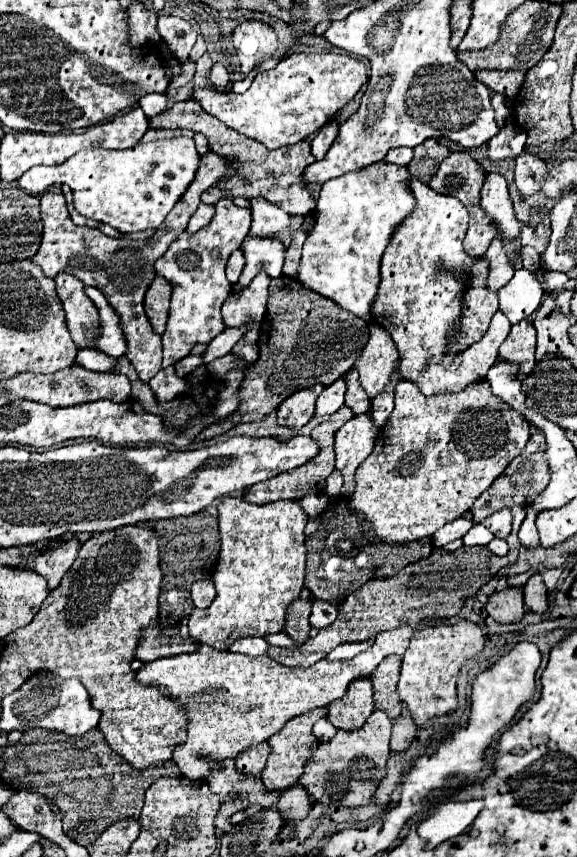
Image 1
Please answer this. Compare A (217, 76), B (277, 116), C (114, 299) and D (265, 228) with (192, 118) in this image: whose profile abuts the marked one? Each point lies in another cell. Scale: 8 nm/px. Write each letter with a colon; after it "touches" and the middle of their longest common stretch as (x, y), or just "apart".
A: apart
B: touches (242, 133)
C: touches (220, 155)
D: touches (273, 203)

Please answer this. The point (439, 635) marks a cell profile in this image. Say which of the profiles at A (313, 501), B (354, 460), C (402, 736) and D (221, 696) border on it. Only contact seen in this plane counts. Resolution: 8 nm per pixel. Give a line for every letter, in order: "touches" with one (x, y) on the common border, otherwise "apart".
A: apart
B: apart
C: touches (411, 716)
D: touches (408, 644)

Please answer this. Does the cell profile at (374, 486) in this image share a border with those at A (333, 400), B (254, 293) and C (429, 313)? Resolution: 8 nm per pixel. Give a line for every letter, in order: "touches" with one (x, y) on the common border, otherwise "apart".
A: apart
B: apart
C: touches (441, 393)

